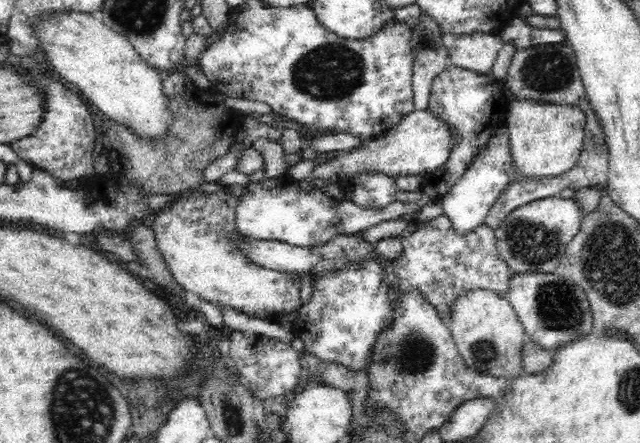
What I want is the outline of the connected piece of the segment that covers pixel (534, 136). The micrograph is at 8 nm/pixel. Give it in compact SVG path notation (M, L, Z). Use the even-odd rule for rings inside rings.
M514 99L506 107L509 155L513 167L524 177L556 177L570 171L582 152L586 114L580 105L560 105L538 100Z

